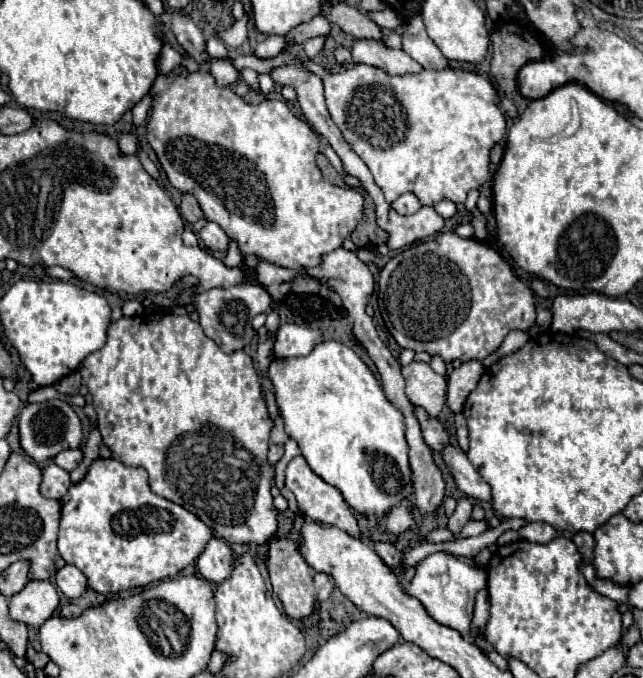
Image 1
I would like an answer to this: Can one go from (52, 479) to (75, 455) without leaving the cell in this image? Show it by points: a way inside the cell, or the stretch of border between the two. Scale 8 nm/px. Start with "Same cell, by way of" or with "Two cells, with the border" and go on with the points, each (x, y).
Two cells, with the border (52, 460), (53, 462), (55, 462), (55, 464), (57, 464), (57, 466), (63, 468), (63, 470), (67, 470), (67, 472), (70, 472)

